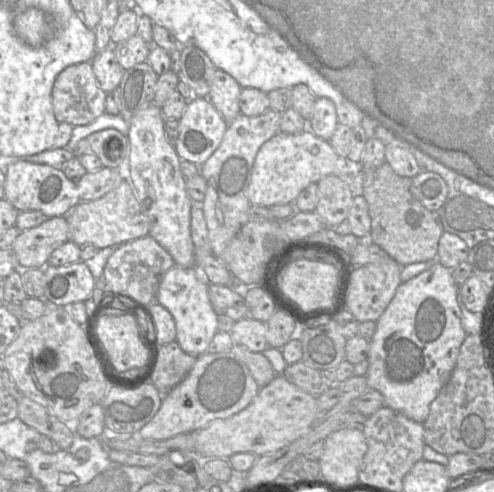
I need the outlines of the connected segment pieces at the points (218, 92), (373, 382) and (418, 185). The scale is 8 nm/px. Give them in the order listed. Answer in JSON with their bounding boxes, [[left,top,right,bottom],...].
[[208,68,241,123],[365,262,466,423],[411,171,448,212]]

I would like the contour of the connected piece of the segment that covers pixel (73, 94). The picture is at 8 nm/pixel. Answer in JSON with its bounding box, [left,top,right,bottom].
[51,62,107,126]

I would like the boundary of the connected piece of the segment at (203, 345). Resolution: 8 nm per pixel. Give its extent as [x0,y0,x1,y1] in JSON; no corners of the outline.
[156,265,218,357]

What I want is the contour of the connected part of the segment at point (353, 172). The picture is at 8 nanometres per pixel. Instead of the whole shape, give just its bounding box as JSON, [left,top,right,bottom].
[248,129,364,208]

